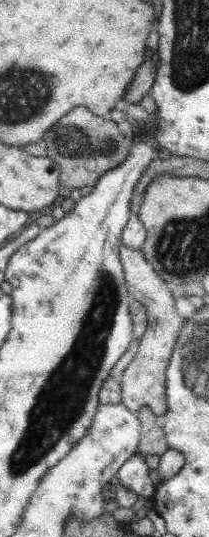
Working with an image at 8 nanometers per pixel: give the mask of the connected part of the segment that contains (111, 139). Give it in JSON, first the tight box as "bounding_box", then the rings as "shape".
{"bounding_box":[45,106,131,190],"shape":[[[87,106],[59,119],[45,135],[47,156],[62,167],[62,185],[70,190],[85,185],[96,187],[97,182],[112,169],[118,168],[131,155],[130,135],[123,134],[121,124],[110,117],[101,117]]]}

